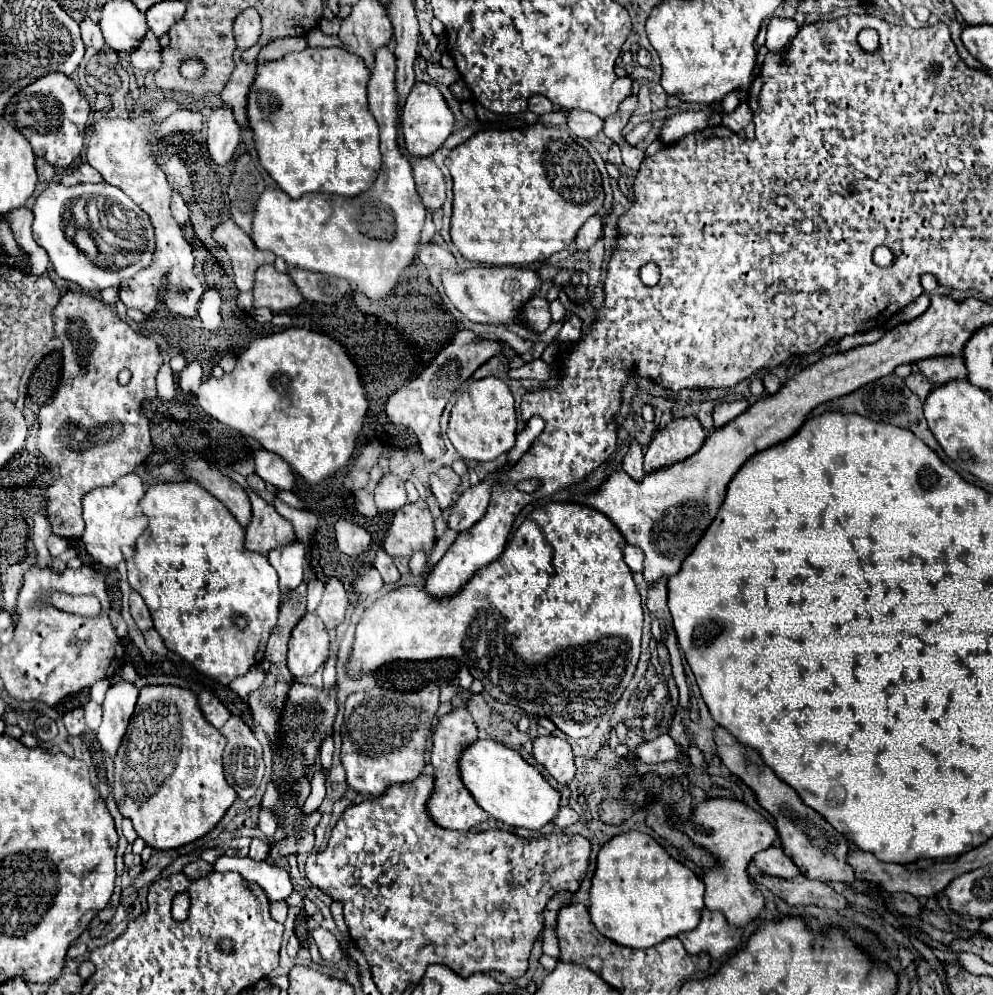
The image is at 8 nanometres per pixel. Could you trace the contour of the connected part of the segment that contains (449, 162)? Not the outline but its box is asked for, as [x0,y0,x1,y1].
[446,123,604,267]

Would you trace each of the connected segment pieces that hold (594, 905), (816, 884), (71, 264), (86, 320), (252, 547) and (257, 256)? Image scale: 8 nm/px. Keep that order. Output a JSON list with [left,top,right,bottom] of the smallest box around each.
[[590,831,704,949],[762,877,850,909],[32,183,146,291],[38,289,162,539],[227,468,296,553],[212,219,276,291]]

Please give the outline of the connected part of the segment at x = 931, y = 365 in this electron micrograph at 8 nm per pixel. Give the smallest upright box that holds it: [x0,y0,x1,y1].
[918,355,966,385]

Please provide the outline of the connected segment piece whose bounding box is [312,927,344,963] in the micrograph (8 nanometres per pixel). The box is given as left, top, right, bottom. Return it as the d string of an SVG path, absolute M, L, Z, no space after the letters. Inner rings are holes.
M318 927L316 931L312 931L312 937L316 939L316 945L320 949L320 955L324 961L330 961L330 963L338 963L344 955L342 955L342 949L340 949L340 943L338 939L326 931L324 927Z

